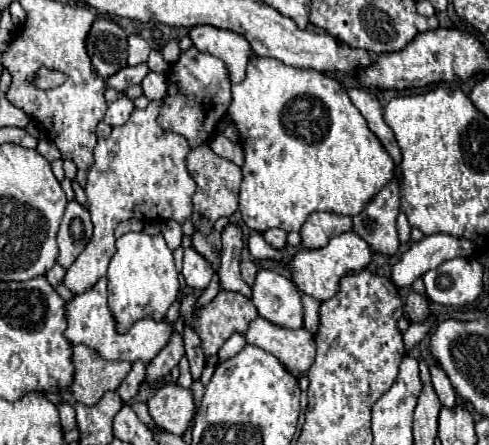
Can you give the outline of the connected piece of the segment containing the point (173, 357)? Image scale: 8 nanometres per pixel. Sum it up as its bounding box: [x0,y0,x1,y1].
[147,332,185,386]

